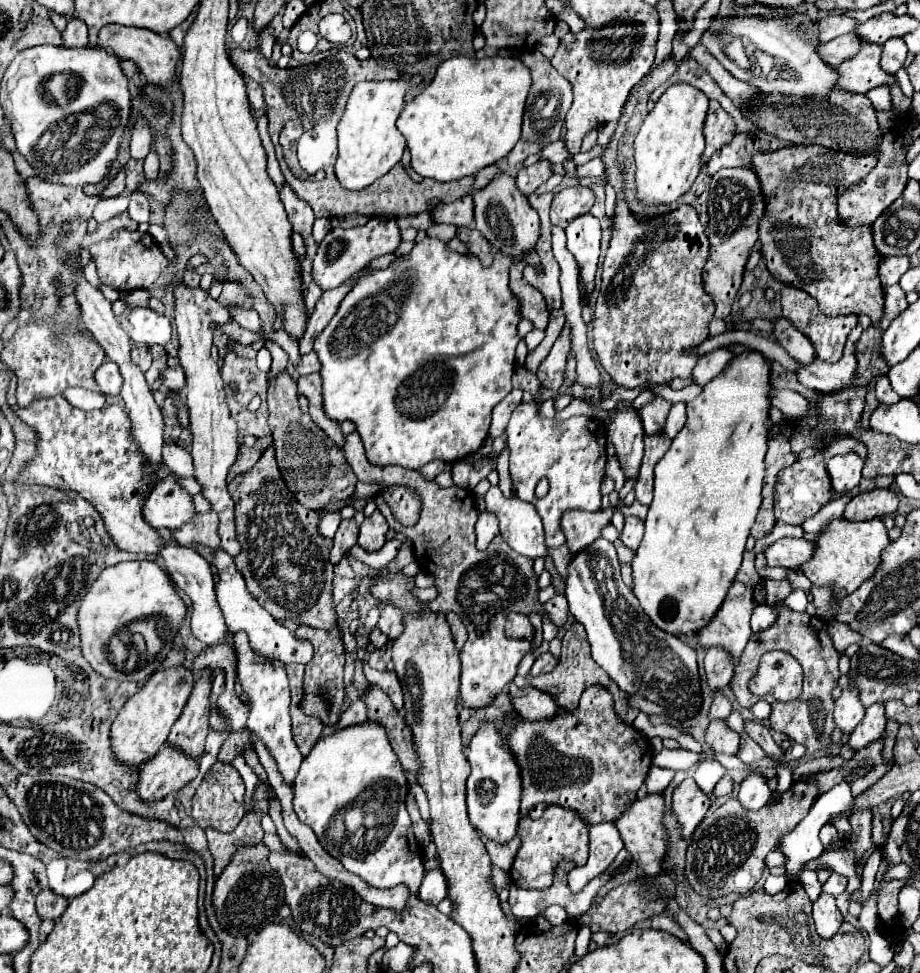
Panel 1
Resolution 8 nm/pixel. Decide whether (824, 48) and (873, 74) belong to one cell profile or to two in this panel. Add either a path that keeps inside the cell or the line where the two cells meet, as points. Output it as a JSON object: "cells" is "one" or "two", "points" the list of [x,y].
{"cells":"two","points":[[835,69],[839,65],[841,65],[843,61],[846,61],[849,57],[853,57],[854,54],[857,54],[858,50],[861,49],[862,44]]}

